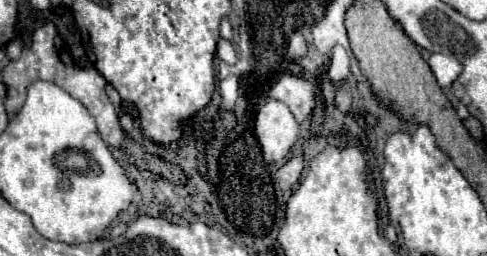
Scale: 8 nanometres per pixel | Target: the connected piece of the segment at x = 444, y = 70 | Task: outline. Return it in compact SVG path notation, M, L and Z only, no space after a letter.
M430 54L428 66L440 86L450 86L458 78L458 74L462 72L460 62L452 56L446 56L446 54Z

